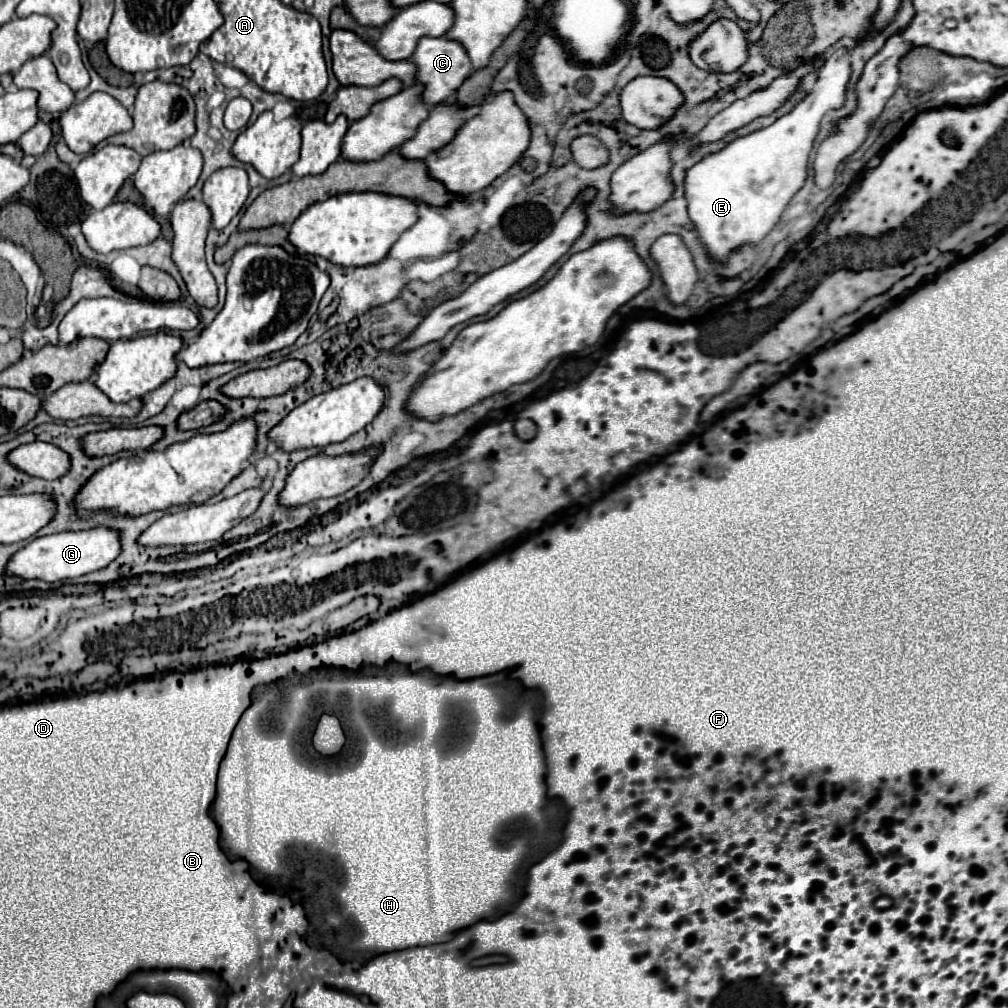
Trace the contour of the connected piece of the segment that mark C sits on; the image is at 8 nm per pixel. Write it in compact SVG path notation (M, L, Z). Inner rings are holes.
M422 37L410 59L418 67L418 81L424 83L426 87L422 99L430 105L450 99L458 91L458 87L464 83L464 79L472 73L470 57L466 57L466 49L462 49L458 41L450 41L446 37Z

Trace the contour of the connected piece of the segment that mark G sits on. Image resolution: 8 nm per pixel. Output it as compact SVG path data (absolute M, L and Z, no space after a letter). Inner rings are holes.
M106 527L90 529L90 531L68 531L68 533L56 533L56 535L46 535L30 541L24 545L20 551L10 557L6 563L6 575L8 577L22 577L22 579L40 579L46 583L54 581L64 581L64 579L74 579L84 573L98 571L106 567L114 557L120 553L120 543L118 543L118 533Z

